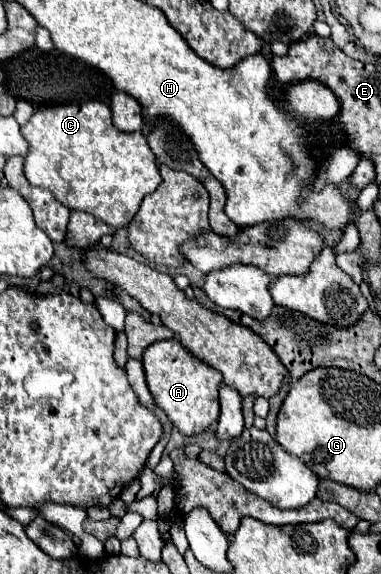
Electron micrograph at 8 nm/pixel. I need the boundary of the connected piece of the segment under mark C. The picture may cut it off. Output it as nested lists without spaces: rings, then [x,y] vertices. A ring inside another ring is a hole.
[[[104,102],[44,106],[32,114],[22,136],[30,144],[24,162],[28,182],[50,190],[70,210],[88,212],[116,230],[132,222],[142,198],[160,184],[158,162],[144,132],[118,130]]]

